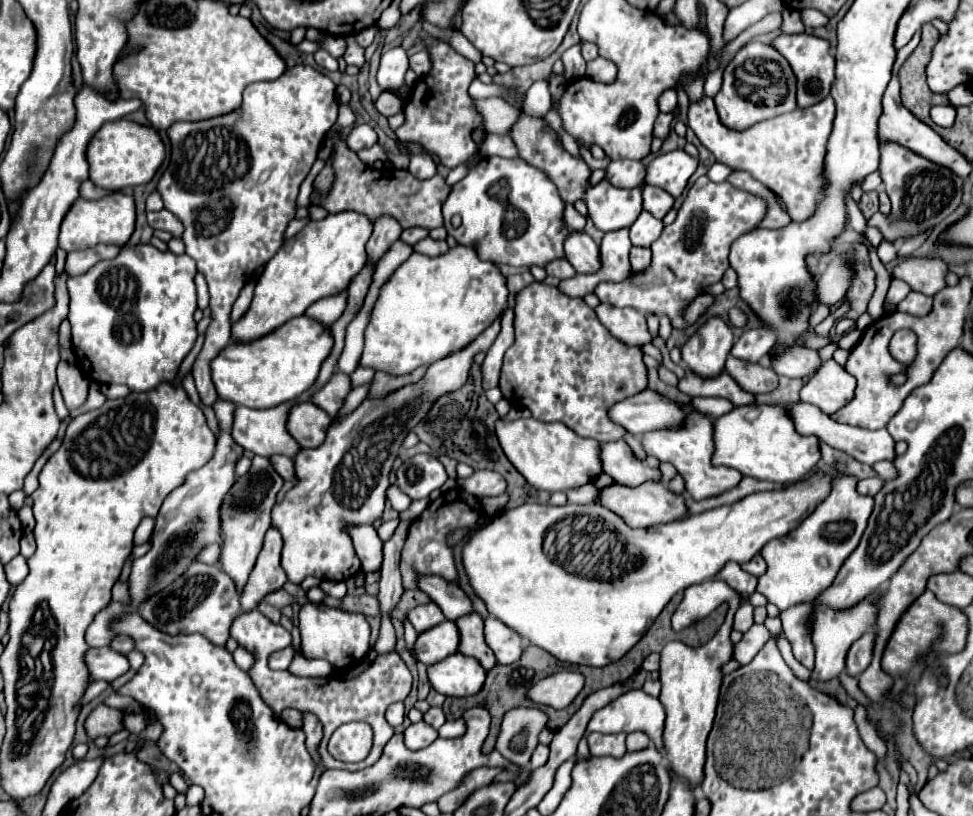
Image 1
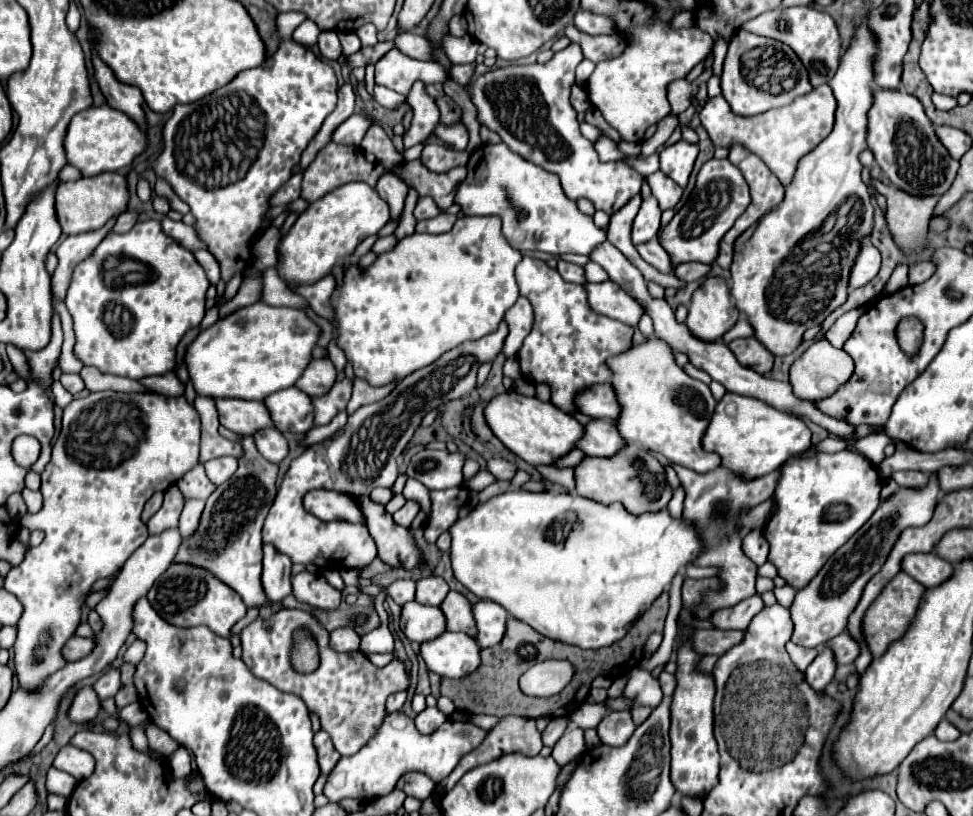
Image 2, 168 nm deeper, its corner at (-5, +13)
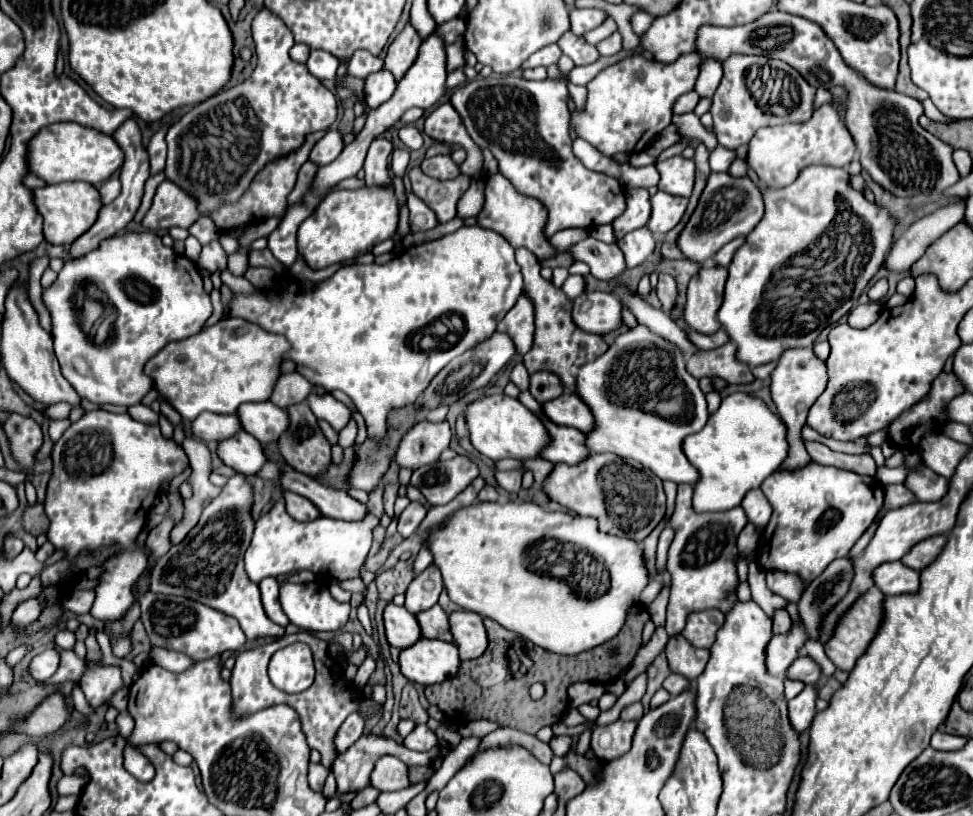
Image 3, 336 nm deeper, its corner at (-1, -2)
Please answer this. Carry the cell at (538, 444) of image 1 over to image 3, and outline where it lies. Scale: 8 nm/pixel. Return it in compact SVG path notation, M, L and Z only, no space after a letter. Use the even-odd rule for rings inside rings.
M492 394L492 396L484 396L476 402L470 402L466 406L464 414L466 414L466 426L470 432L472 446L480 454L484 454L492 460L538 458L542 448L550 442L544 424L524 404L520 404L518 398L510 398L506 394Z

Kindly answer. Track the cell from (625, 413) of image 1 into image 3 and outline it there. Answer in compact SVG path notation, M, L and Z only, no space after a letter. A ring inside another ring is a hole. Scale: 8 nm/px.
M562 394L558 400L550 400L550 404L542 404L542 410L554 424L572 426L580 432L590 432L594 426L594 418L590 408L576 394Z

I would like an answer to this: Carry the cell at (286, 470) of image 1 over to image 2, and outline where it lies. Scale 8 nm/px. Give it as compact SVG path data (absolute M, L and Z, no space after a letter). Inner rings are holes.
M276 429L258 431L258 433L254 433L254 439L256 439L256 447L258 447L260 455L264 459L268 459L270 463L280 463L288 455L288 441Z

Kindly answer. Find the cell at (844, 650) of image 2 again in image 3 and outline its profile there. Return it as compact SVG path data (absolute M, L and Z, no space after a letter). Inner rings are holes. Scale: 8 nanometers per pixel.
M800 656L784 672L784 678L788 678L788 680L802 680L804 684L814 684L820 678L820 668L818 668L818 664L814 664L814 660L810 656Z

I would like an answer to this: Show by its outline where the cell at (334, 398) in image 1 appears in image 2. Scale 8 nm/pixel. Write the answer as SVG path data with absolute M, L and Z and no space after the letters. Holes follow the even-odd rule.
M312 359L304 375L296 381L296 387L308 393L310 397L322 397L332 389L336 377L338 373L330 359Z

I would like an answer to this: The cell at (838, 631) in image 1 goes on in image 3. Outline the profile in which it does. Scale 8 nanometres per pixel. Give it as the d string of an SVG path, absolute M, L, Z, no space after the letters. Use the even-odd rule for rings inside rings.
M806 686L796 698L792 698L788 702L788 716L790 716L792 728L798 734L802 734L810 726L810 722L816 714L816 704L814 702L816 702L816 690L812 686Z

